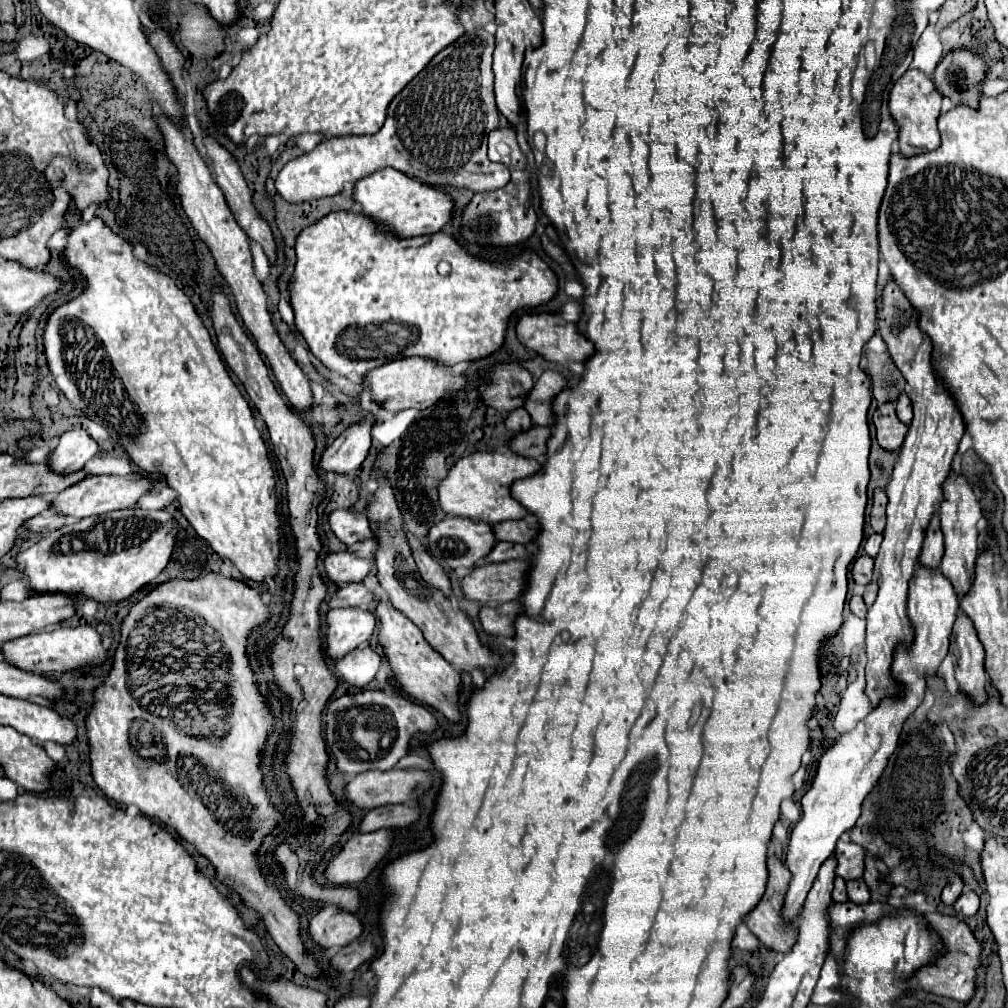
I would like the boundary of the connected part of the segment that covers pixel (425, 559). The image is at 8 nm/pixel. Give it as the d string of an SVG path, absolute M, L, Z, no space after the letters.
M421 548L421 554L415 558L415 562L417 562L417 568L419 568L421 578L423 578L429 586L441 590L445 596L451 596L451 594L453 594L449 576L447 576L445 570L425 552L425 548Z

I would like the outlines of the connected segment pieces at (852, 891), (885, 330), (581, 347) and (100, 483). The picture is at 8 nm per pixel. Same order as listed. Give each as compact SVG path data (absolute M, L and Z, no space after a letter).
M849 880L847 894L849 894L849 900L855 904L867 904L871 900L871 892L867 890L867 884L863 880Z
M889 280L885 290L879 292L883 308L879 312L877 328L889 348L895 366L901 370L903 378L911 388L913 402L913 422L909 426L907 438L903 442L899 460L895 464L887 496L887 526L883 530L883 544L875 558L875 582L879 584L879 594L875 604L867 612L867 666L865 666L865 694L871 704L883 700L883 696L895 694L895 686L889 674L891 654L899 642L909 644L913 630L907 622L907 586L913 578L913 570L919 562L921 546L927 534L927 526L943 502L943 482L951 472L953 456L961 436L965 434L965 422L957 410L953 398L935 378L931 368L931 340L919 330L917 314L899 286Z
M541 312L541 314L521 314L517 318L517 338L519 342L537 354L541 354L545 360L567 364L567 362L583 362L593 354L593 346L587 338L583 338L577 332L577 326L571 322L565 322L557 314Z
M129 474L129 476L87 476L81 482L65 488L53 498L51 510L61 516L69 518L87 518L97 514L107 514L121 508L133 508L137 498L143 496L151 488L153 480L141 476L141 474Z

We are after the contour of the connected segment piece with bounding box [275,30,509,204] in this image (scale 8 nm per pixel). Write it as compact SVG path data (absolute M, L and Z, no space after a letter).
M475 30L475 32L467 32L463 34L463 38L457 38L453 44L449 44L447 48L443 48L439 54L433 56L433 60L393 98L393 102L389 104L389 110L387 110L387 120L383 124L383 128L371 136L335 136L335 138L325 138L323 142L319 142L311 152L287 162L283 166L283 170L279 172L277 180L275 180L275 188L277 192L291 204L301 204L301 202L309 202L309 200L319 200L319 198L325 198L325 196L335 196L343 190L343 186L347 182L359 182L361 178L381 170L381 168L395 168L399 172L405 172L407 176L411 178L417 178L419 182L423 184L429 184L429 186L451 186L451 188L469 188L473 192L485 192L485 190L497 190L497 188L503 188L507 182L509 182L509 168L505 164L495 164L487 158L487 134L493 130L493 128L499 128L499 110L495 106L495 96L493 96L493 48L495 48L495 40L489 32L485 30Z

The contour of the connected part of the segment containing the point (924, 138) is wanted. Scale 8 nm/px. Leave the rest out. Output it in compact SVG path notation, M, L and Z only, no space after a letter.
M909 68L893 86L889 94L889 112L899 126L899 152L905 156L915 156L931 152L939 146L937 116L941 112L941 94L935 88L935 82L921 70Z

